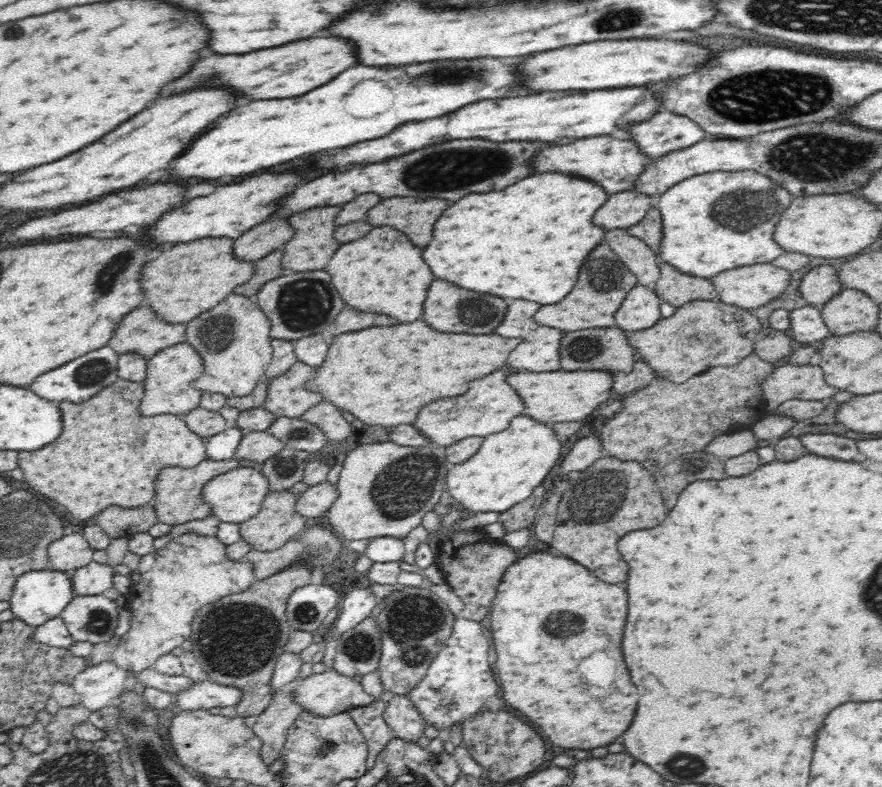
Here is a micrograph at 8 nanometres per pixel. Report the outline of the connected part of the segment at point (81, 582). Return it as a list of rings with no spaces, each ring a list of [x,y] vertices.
[[[92,561],[79,568],[71,577],[73,589],[78,596],[102,595],[113,587],[113,576],[116,573],[110,564],[100,564]]]

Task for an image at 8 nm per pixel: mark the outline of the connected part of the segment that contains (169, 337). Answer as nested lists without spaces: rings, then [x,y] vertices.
[[[150,306],[132,310],[108,342],[120,354],[139,352],[147,359],[175,344],[187,342],[187,323],[164,322]]]

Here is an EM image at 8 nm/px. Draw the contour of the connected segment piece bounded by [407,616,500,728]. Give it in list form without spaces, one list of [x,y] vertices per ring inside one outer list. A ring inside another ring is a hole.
[[[457,617],[452,635],[443,641],[443,648],[427,668],[424,680],[407,694],[427,724],[433,724],[436,728],[453,728],[462,724],[483,710],[486,699],[500,690],[492,666],[488,664],[490,642],[482,632],[482,624],[485,623]]]

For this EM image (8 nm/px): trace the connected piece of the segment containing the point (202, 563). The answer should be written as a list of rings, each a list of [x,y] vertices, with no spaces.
[[[185,533],[172,538],[164,547],[155,551],[155,563],[152,565],[152,568],[148,570],[148,572],[141,573],[140,582],[134,584],[132,586],[132,590],[127,593],[125,608],[132,613],[132,628],[130,628],[126,634],[121,636],[122,640],[118,642],[118,648],[116,648],[116,651],[112,654],[111,661],[128,672],[138,673],[153,667],[160,656],[171,653],[173,649],[181,647],[182,643],[187,640],[191,640],[193,618],[203,606],[210,604],[210,602],[216,602],[216,600],[220,600],[220,598],[224,598],[224,596],[235,595],[247,591],[251,587],[251,584],[255,581],[254,565],[243,559],[232,560],[231,558],[228,558],[227,546],[222,544],[216,536],[208,536],[206,534],[198,533]]]

